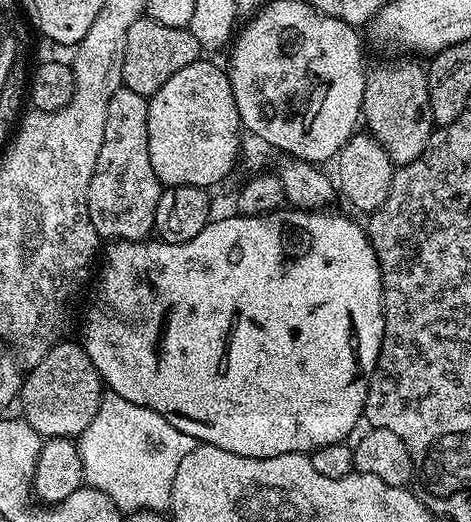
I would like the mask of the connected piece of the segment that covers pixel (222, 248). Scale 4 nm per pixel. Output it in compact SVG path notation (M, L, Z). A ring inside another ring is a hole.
M286 207L284 210L268 212L266 216L242 216L232 214L225 216L222 220L210 219L209 224L191 242L179 242L178 244L166 244L160 238L149 238L143 240L118 240L110 243L105 252L105 269L101 272L101 281L97 284L97 293L93 296L93 305L89 308L89 313L85 316L85 338L83 345L87 354L90 355L91 362L95 370L101 376L104 387L108 391L119 394L119 398L127 398L127 402L135 402L135 406L147 406L155 410L175 430L183 430L183 434L191 434L191 438L202 444L219 446L219 450L231 450L231 454L239 454L243 458L275 458L279 454L288 452L304 452L312 454L316 448L340 444L345 441L347 434L351 434L351 426L359 422L359 418L365 411L365 395L369 389L369 375L375 370L379 350L383 342L383 330L385 329L385 310L381 298L381 267L377 261L375 250L371 246L366 229L361 228L353 220L348 220L345 216L336 216L333 210L306 210L304 208Z

